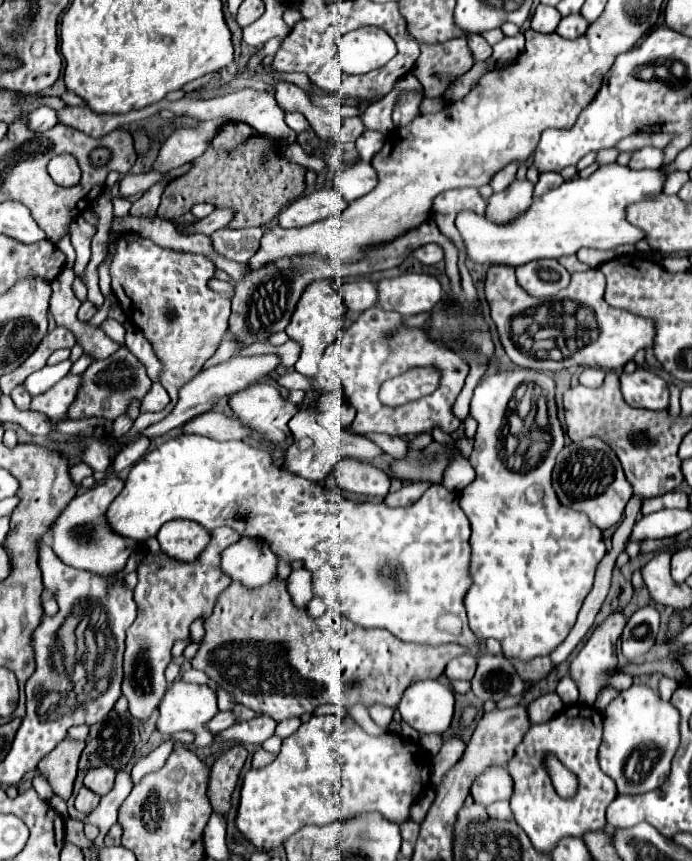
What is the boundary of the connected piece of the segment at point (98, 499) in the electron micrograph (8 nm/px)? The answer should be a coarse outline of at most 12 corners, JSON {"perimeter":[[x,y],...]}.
{"perimeter":[[105,479],[51,527],[63,563],[107,575],[143,547],[107,531],[103,511],[123,489]]}

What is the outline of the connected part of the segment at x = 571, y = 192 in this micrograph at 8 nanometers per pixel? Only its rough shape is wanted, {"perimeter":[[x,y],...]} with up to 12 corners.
{"perimeter":[[601,165],[533,197],[507,223],[461,211],[479,265],[635,245],[629,203],[661,169]]}

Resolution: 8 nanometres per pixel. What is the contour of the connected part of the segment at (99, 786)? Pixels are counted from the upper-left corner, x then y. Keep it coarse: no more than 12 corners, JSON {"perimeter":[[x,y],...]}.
{"perimeter":[[97,767],[85,775],[85,787],[107,795],[115,783],[113,767]]}

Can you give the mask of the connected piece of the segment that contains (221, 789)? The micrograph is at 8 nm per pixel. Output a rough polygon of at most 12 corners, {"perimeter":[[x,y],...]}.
{"perimeter":[[235,743],[211,767],[209,801],[227,813],[247,751]]}

